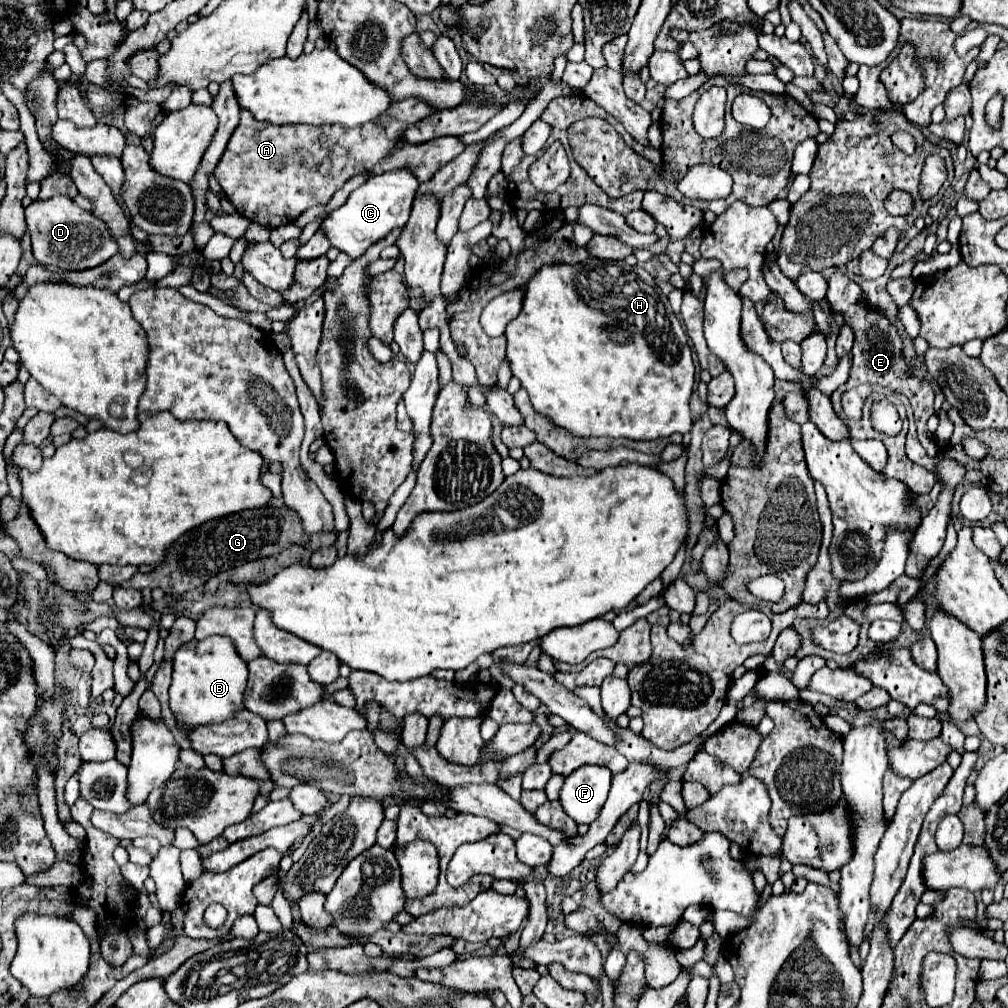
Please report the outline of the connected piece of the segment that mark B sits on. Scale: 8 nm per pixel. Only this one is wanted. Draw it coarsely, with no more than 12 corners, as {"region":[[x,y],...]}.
{"region":[[229,637],[181,645],[169,709],[177,729],[245,709],[247,661]]}

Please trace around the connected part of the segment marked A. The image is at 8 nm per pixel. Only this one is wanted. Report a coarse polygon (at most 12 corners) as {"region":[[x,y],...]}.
{"region":[[423,101],[361,129],[241,109],[215,167],[237,213],[275,229],[375,167]]}

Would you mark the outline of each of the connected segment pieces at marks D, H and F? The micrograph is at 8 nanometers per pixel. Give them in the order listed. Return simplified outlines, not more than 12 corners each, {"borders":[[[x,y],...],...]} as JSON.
{"borders":[[[57,195],[25,207],[35,259],[81,271],[119,251],[107,223]],[[543,265],[505,331],[581,437],[687,433],[695,365],[655,277]],[[599,765],[571,773],[559,801],[577,823],[593,823],[613,773]]]}

